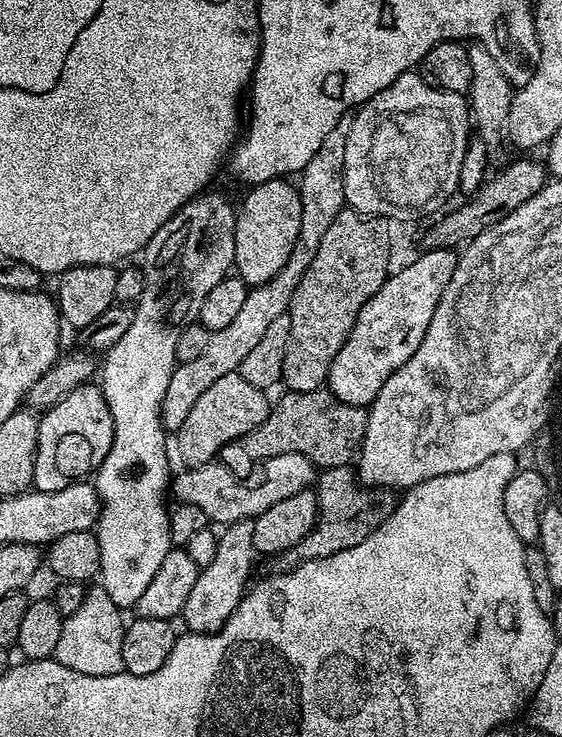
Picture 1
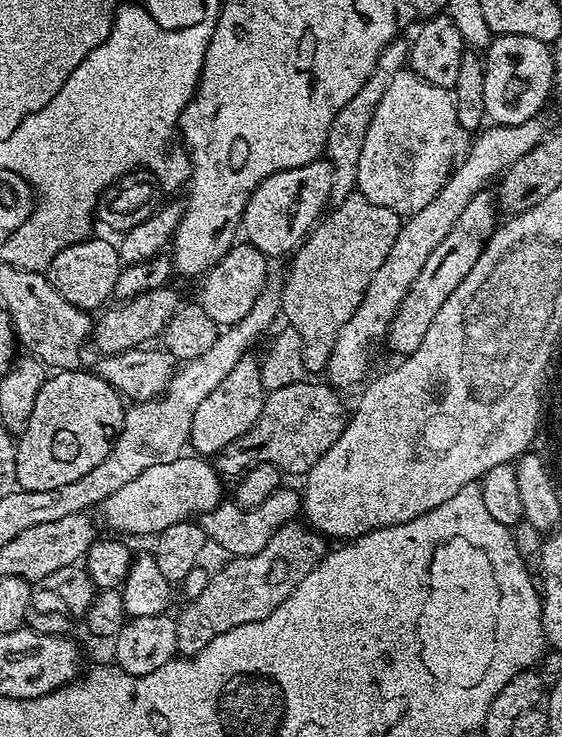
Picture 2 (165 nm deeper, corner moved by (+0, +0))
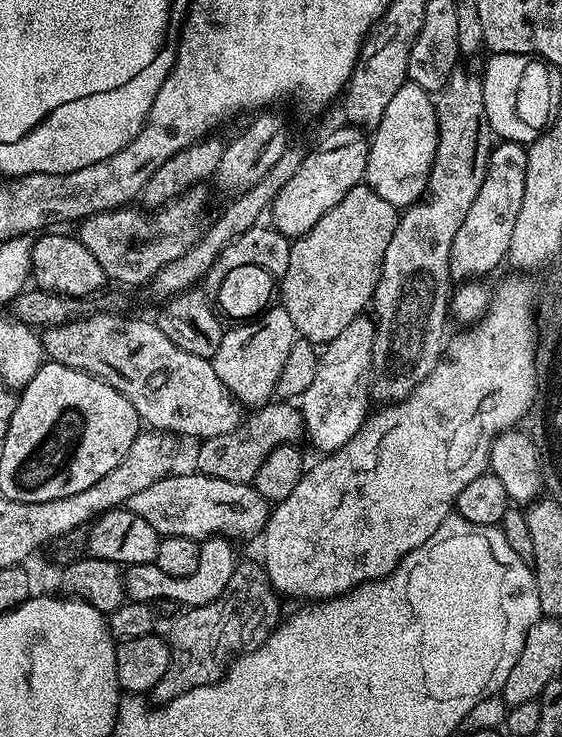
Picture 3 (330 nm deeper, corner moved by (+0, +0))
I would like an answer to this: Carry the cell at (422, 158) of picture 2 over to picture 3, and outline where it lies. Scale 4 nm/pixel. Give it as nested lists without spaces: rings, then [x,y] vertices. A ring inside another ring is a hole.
[[[405,82],[390,98],[386,114],[382,114],[370,136],[368,161],[364,180],[369,188],[386,198],[397,210],[416,204],[428,191],[428,179],[438,146],[438,118],[436,101],[426,90],[418,85]]]

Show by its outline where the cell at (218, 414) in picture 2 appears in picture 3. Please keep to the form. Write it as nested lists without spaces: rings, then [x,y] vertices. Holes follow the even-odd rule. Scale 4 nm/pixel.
[[[273,306],[260,313],[254,320],[237,323],[224,333],[222,342],[218,342],[218,350],[212,355],[211,362],[214,374],[222,378],[226,390],[241,405],[255,410],[271,401],[277,395],[278,378],[282,374],[282,366],[290,355],[290,346],[298,339],[294,322],[290,322],[290,314],[282,306]]]

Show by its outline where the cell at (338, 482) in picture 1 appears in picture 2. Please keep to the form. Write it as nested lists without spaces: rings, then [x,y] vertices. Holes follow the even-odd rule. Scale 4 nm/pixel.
[[[293,522],[282,526],[262,550],[253,556],[231,557],[212,577],[208,585],[181,610],[175,617],[178,630],[177,653],[181,657],[191,658],[196,655],[218,634],[226,634],[226,630],[234,630],[234,626],[246,626],[246,622],[258,622],[266,618],[322,562],[322,558],[330,551],[330,544],[319,532],[307,523]]]

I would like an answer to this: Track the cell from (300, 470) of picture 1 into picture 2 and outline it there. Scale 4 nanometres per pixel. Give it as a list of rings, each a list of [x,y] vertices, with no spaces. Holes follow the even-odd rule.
[[[185,454],[169,464],[150,466],[150,470],[142,470],[142,474],[134,478],[134,482],[126,482],[126,486],[114,490],[114,494],[110,494],[110,498],[103,502],[104,520],[116,531],[113,533],[129,532],[132,536],[152,538],[156,533],[166,530],[166,526],[174,526],[174,522],[199,518],[204,513],[214,510],[222,502],[223,496],[220,495],[224,492],[223,486],[225,487],[221,473],[217,472],[207,459],[195,454]]]

